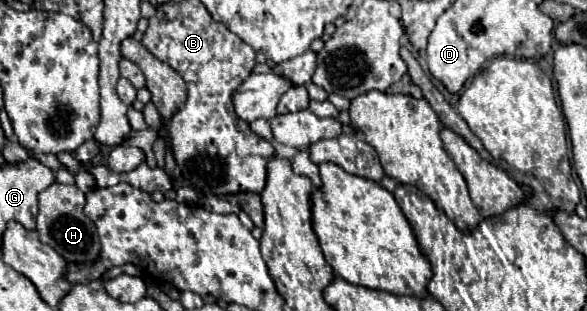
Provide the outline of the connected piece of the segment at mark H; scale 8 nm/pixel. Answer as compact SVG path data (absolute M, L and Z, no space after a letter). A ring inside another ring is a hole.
M54 182L44 192L38 194L40 212L38 212L38 236L40 242L52 246L66 262L92 266L100 258L100 238L94 222L84 214L86 196L78 186L64 186Z

